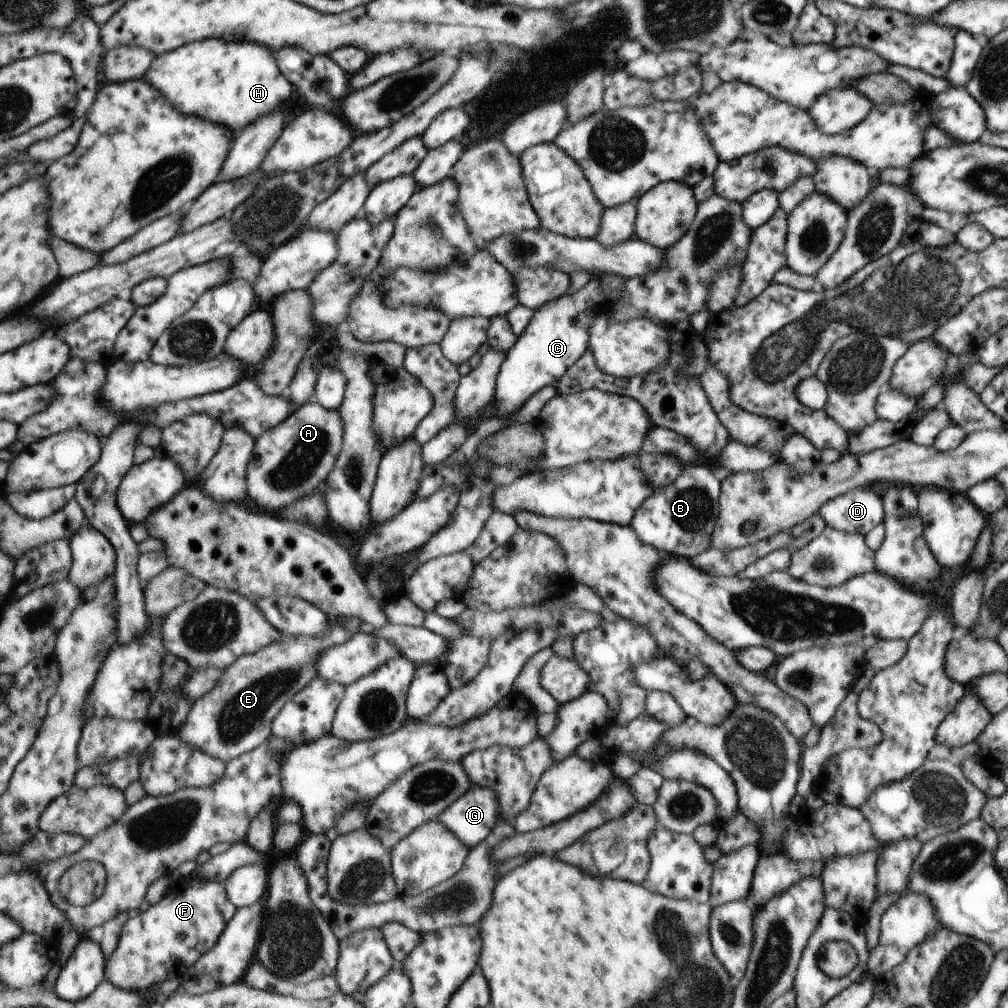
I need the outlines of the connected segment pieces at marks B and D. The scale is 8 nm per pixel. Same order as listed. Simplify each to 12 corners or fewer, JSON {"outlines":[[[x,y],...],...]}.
{"outlines":[[[686,466],[634,511],[643,544],[691,558],[710,547],[721,484]],[[861,487],[827,500],[831,528],[866,535],[881,522],[879,496]]]}

